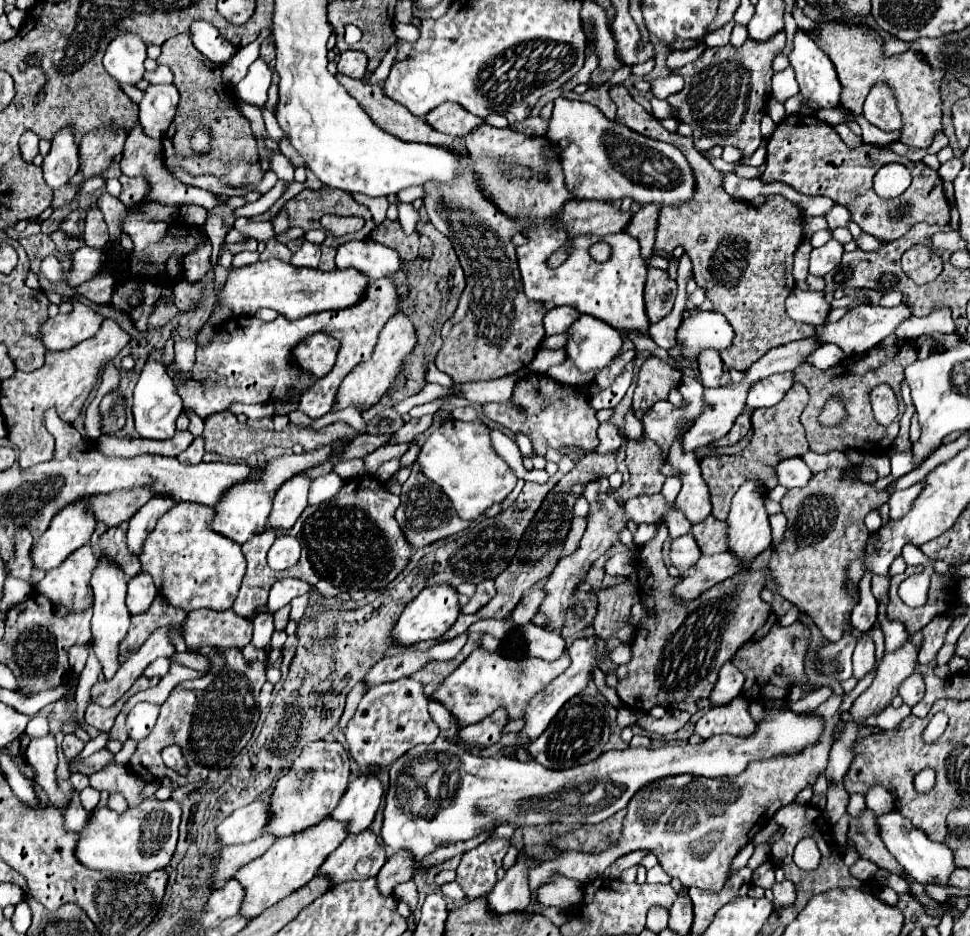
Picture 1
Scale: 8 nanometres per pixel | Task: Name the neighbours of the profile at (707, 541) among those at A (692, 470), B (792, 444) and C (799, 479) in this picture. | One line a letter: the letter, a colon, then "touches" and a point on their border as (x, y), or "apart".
A: touches (701, 520)
B: touches (717, 518)
C: apart

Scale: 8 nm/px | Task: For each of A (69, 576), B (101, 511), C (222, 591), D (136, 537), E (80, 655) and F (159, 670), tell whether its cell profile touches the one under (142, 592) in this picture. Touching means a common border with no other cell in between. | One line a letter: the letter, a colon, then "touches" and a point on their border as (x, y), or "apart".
A: apart
B: apart
C: touches (152, 580)
D: apart
E: apart
F: apart

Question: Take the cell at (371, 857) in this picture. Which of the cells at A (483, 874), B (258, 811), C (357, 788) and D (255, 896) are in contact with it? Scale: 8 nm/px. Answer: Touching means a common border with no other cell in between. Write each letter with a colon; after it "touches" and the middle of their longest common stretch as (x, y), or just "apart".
A: apart
B: apart
C: touches (359, 832)
D: touches (329, 854)

